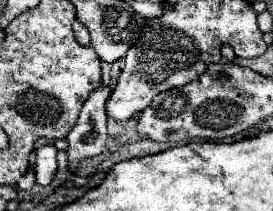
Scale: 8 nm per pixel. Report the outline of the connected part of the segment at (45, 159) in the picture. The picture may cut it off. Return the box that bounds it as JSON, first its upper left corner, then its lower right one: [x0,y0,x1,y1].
[36,145,56,185]

